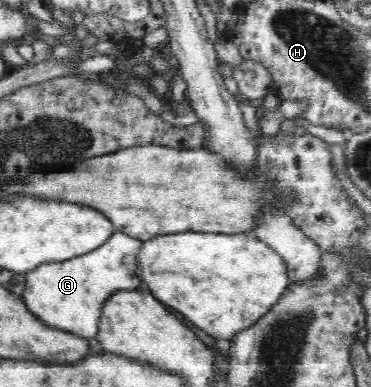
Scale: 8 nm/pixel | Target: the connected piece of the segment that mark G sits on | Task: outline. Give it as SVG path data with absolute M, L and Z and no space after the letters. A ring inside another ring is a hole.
M114 231L108 240L97 249L64 262L45 262L34 270L25 272L25 289L22 293L26 308L48 327L62 330L84 339L96 339L99 330L99 318L106 299L119 290L139 290L140 279L139 250L143 241L131 237L122 231Z

